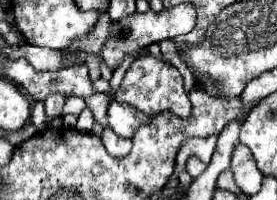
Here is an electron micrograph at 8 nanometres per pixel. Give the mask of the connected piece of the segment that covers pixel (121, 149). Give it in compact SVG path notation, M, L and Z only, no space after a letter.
M106 128L100 138L102 138L102 144L106 146L106 150L108 150L110 156L126 156L130 152L130 148L132 148L130 140L116 136L110 128Z

